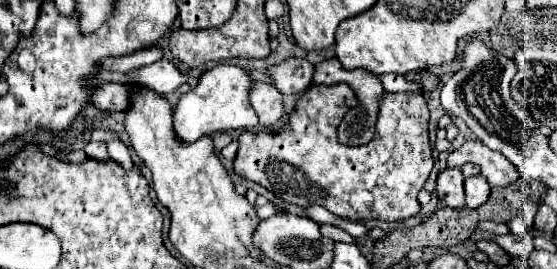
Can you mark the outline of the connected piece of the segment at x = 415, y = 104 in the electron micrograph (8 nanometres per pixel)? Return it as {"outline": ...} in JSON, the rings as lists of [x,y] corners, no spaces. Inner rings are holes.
{"outline":[[[333,84],[333,86],[309,86],[307,92],[297,100],[289,120],[281,126],[279,132],[253,132],[247,130],[239,136],[239,150],[233,162],[235,172],[245,178],[253,180],[259,186],[273,192],[277,198],[297,204],[301,208],[321,204],[329,212],[339,218],[347,220],[405,220],[419,214],[417,192],[423,188],[429,172],[433,168],[433,150],[429,144],[429,108],[427,100],[421,94],[411,92],[397,92],[385,94],[381,98],[379,116],[375,122],[375,136],[369,144],[363,146],[345,146],[337,140],[337,126],[341,124],[347,110],[355,108],[359,100],[355,92],[347,84]]]}

